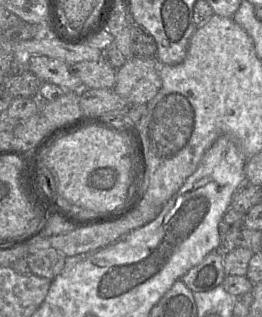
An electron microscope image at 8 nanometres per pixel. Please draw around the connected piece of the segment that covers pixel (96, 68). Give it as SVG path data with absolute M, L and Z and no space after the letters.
M102 59L82 61L69 66L71 66L71 73L81 81L82 88L113 89L115 86L116 70Z

